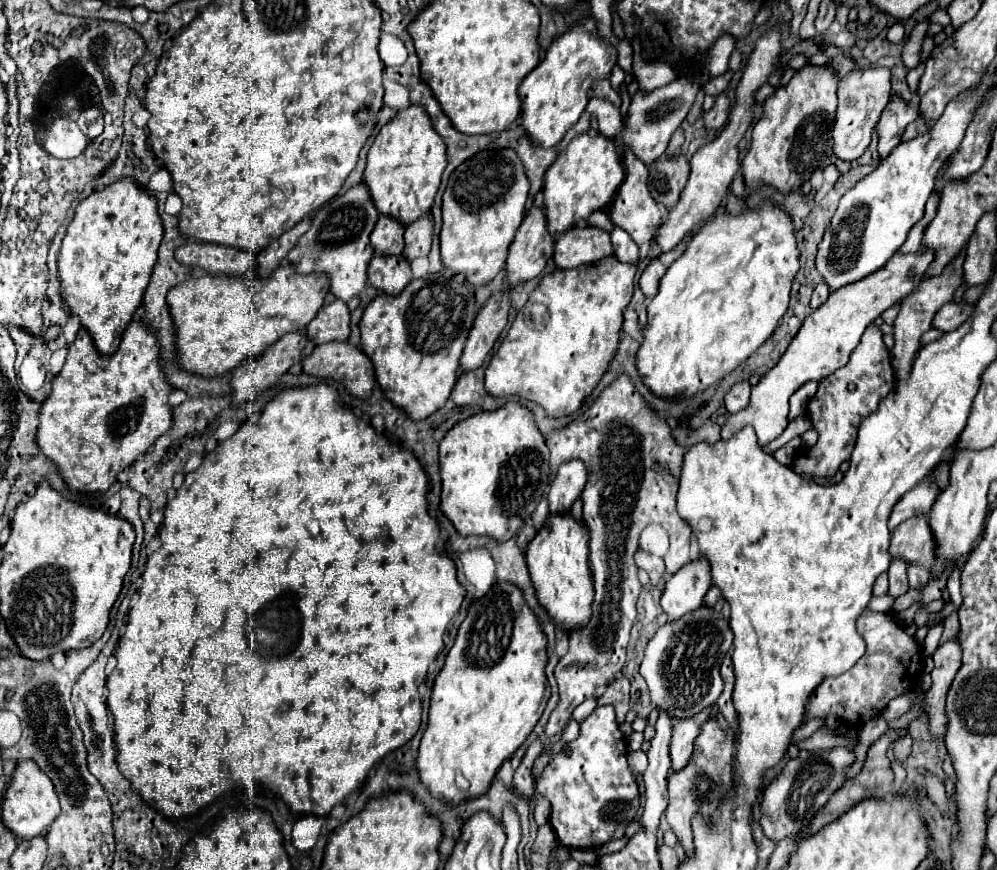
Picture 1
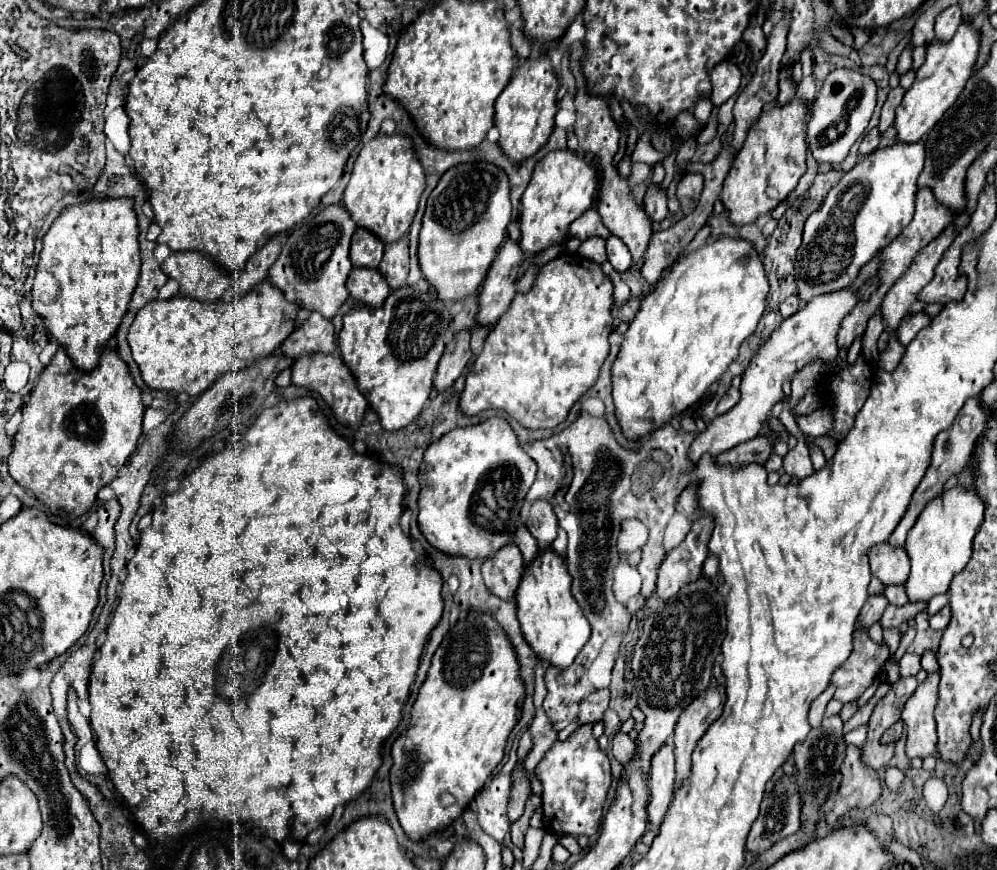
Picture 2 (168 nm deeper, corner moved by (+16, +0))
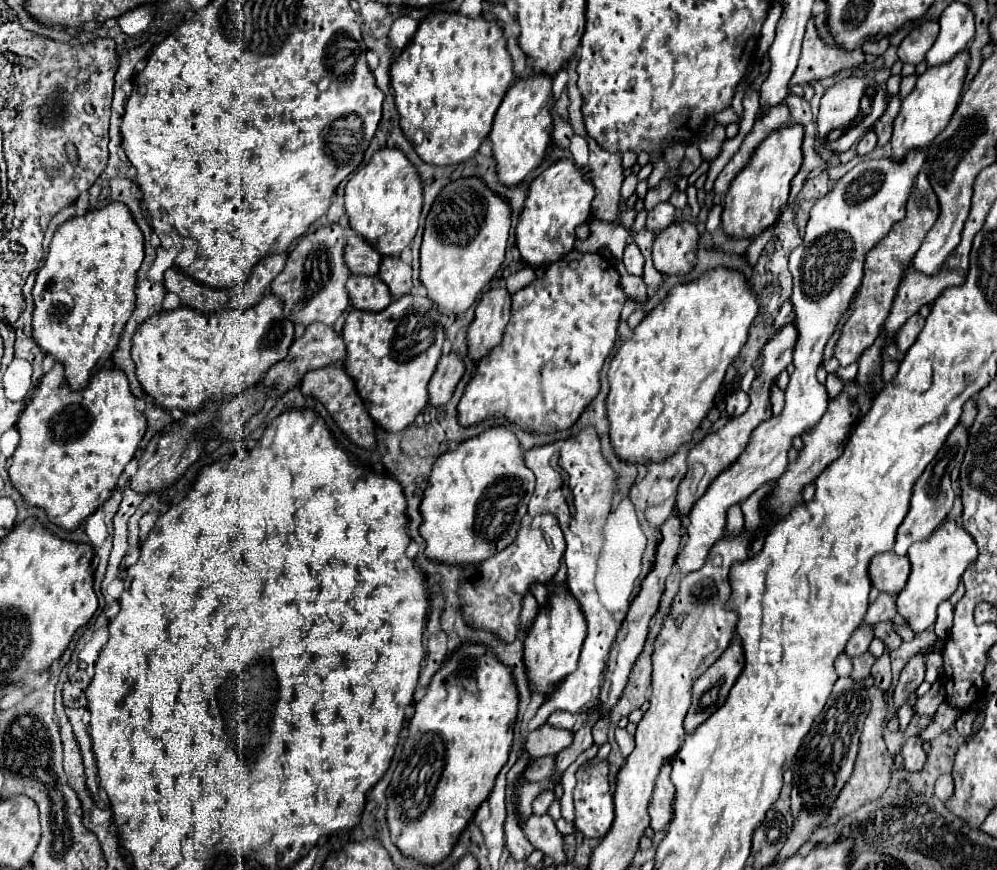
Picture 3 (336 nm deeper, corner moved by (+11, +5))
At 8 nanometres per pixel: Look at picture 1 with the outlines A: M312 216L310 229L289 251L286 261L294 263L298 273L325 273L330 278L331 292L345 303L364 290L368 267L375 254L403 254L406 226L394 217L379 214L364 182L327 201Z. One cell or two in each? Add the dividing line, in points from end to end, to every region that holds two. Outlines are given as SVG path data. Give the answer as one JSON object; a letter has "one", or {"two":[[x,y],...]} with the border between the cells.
{"A":{"two":[[380,215],[369,235],[369,240],[375,253]]}}

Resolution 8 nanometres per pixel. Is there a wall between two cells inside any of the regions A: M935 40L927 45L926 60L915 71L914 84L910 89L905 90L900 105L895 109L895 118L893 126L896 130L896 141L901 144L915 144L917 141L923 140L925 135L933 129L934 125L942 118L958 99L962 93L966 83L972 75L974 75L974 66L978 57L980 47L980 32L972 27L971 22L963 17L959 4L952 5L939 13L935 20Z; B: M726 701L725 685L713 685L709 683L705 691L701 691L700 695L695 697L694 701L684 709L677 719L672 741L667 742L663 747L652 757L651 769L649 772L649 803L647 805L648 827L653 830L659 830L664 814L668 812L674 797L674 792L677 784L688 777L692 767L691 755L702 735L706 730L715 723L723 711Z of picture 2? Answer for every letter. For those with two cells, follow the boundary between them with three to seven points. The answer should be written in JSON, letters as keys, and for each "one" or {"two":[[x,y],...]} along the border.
{"A":{"two":[[965,18],[947,43],[940,43],[935,40]]},"B":{"two":[[672,741],[675,779],[678,782]]}}

